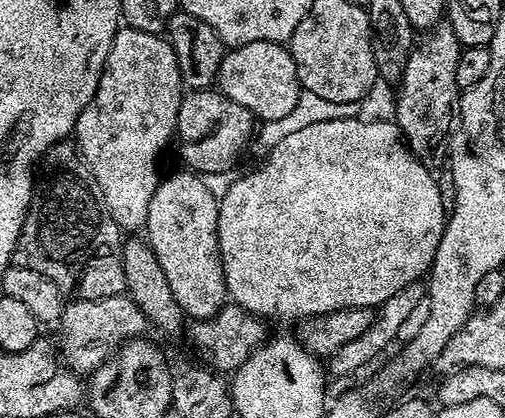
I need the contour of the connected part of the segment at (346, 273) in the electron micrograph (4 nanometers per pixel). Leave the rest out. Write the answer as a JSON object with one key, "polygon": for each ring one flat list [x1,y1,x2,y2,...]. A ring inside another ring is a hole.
{"polygon":[[362,119,312,122,312,126,304,126,293,134,288,134,288,138,281,140,275,148,269,149,265,153,266,161,255,172,250,172,239,180,231,179,227,183,226,193,218,202,218,245,226,279,226,291,233,303,248,310,252,315,259,318,275,316,278,320,301,322,307,316,319,316,341,308,352,306,374,308,392,298,396,290,404,290,404,286,425,277,433,266,442,231,446,228,448,219,448,208,437,190,435,173,410,153,397,123,389,119,388,121]]}

